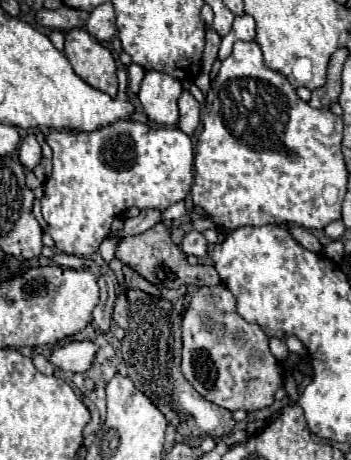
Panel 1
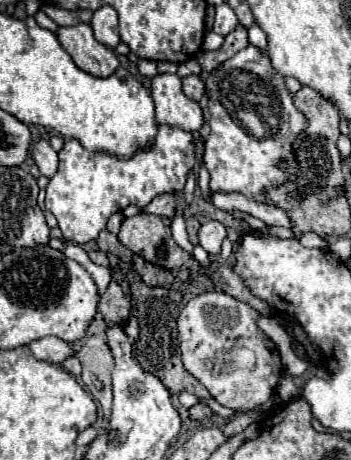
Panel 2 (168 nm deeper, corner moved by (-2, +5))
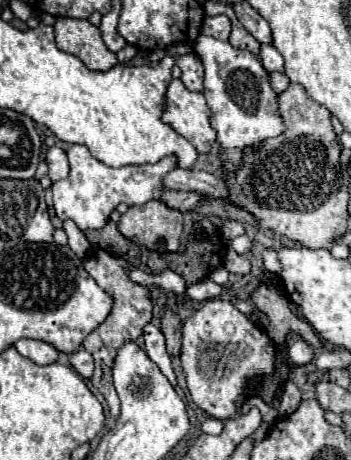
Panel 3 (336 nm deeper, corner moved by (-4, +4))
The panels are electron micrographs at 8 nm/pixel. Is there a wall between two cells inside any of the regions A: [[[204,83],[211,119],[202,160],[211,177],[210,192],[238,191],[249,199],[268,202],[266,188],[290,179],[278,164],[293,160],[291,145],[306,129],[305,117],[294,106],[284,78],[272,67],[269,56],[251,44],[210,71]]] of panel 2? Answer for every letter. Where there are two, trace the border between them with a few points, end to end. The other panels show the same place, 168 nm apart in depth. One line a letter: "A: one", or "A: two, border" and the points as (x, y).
A: one

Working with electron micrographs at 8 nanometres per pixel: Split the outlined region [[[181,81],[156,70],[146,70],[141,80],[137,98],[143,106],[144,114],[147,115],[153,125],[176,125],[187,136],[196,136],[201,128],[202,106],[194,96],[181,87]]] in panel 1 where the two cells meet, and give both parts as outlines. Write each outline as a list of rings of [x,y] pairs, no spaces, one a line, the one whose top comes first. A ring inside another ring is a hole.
[[[146,70],[137,98],[153,125],[176,125],[179,120],[178,100],[184,92],[181,81],[156,70]]]
[[[188,91],[181,93],[178,100],[179,120],[176,126],[187,136],[196,136],[201,128],[202,106]]]

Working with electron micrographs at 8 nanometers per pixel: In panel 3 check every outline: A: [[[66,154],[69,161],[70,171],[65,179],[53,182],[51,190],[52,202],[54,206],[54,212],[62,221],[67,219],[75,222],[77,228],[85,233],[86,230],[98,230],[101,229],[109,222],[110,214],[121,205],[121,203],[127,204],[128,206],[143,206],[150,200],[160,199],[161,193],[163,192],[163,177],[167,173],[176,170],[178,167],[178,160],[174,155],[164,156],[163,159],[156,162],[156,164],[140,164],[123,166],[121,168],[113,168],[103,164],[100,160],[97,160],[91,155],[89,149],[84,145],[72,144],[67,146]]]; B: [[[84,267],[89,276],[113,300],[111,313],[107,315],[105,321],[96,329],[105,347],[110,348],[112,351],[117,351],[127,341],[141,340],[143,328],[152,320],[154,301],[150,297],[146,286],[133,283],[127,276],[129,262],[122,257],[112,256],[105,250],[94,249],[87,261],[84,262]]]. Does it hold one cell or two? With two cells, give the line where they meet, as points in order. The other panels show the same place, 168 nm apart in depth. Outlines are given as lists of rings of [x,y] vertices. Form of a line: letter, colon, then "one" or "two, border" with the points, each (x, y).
A: one
B: one

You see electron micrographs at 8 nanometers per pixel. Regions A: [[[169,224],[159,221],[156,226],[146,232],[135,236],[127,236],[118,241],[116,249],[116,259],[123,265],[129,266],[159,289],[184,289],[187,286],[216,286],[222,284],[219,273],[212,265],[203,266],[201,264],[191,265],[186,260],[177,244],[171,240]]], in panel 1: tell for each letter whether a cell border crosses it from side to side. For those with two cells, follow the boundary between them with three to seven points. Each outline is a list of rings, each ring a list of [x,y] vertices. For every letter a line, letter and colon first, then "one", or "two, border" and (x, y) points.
A: one

